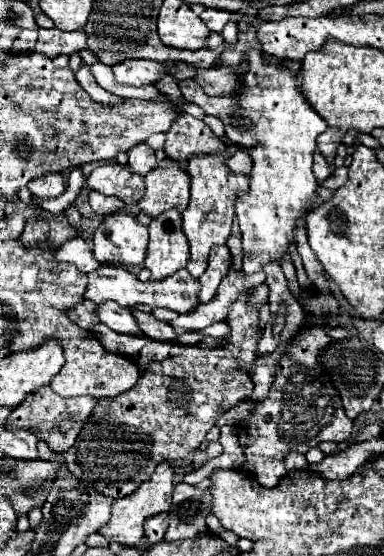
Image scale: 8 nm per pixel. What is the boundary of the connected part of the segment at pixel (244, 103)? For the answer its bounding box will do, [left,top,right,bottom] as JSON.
[180,34,328,274]

